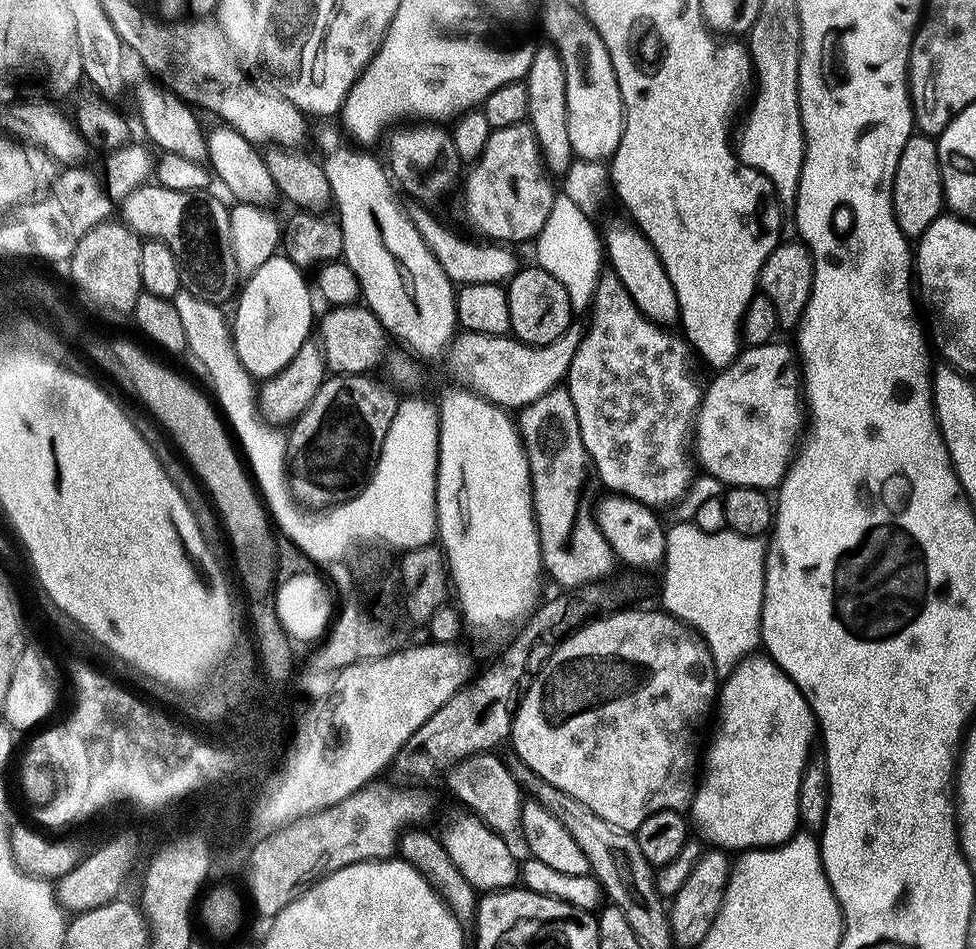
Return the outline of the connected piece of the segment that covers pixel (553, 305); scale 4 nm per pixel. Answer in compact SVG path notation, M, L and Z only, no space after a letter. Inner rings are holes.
M521 267L506 284L511 335L524 344L542 347L554 342L567 330L574 321L574 313L570 306L570 294L566 294L566 286L562 286L562 282L558 282L558 278L554 278L554 274L544 268L531 267Z

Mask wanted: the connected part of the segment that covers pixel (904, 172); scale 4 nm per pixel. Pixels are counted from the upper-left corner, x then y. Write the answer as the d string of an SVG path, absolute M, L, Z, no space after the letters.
M914 134L902 146L902 158L898 158L898 170L894 170L892 187L894 218L909 238L919 238L921 234L945 211L942 170L938 162L938 146L933 137Z

